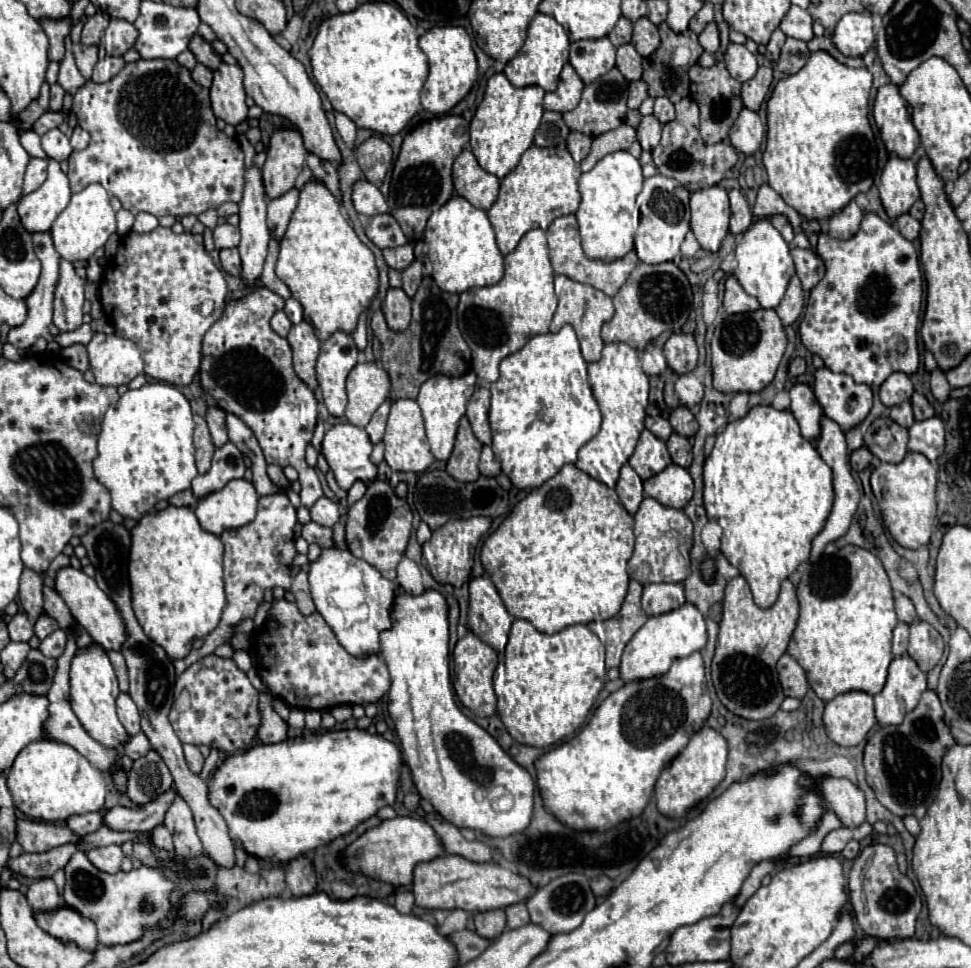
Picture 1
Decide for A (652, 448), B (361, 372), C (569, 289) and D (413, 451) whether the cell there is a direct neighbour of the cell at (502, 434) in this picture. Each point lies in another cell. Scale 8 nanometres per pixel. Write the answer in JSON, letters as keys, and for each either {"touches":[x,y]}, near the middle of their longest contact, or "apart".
{"A":"apart","B":"apart","C":{"touches":[577,339]},"D":"apart"}

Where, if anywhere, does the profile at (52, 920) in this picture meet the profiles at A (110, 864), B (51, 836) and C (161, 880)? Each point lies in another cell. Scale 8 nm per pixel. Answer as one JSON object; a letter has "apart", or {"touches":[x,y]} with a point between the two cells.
{"A":"apart","B":"apart","C":{"touches":[85,917]}}

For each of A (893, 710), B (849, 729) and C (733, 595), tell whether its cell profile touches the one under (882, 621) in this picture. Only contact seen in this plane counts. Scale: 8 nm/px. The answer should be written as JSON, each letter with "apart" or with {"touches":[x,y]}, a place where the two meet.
{"A":{"touches":[886,677]},"B":{"touches":[851,691]},"C":{"touches":[797,616]}}

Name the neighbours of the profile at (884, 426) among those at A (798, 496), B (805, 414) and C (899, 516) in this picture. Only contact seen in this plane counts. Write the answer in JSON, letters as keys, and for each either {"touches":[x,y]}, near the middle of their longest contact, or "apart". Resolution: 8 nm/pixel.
{"A":"apart","B":"apart","C":{"touches":[897,462]}}

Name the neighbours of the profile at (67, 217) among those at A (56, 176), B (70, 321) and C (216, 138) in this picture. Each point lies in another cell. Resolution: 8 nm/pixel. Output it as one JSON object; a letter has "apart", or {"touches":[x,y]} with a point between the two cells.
{"A":{"touches":[60,211]},"B":{"touches":[67,260]},"C":{"touches":[94,183]}}

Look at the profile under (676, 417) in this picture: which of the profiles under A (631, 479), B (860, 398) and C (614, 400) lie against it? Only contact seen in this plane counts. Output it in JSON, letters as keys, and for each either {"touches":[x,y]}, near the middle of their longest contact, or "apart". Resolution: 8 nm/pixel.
{"A":"apart","B":"apart","C":"apart"}

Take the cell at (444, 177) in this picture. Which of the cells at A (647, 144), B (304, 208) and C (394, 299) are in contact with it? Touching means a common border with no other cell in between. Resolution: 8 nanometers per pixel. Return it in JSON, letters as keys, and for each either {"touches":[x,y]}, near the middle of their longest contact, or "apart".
{"A":"apart","B":"apart","C":"apart"}

